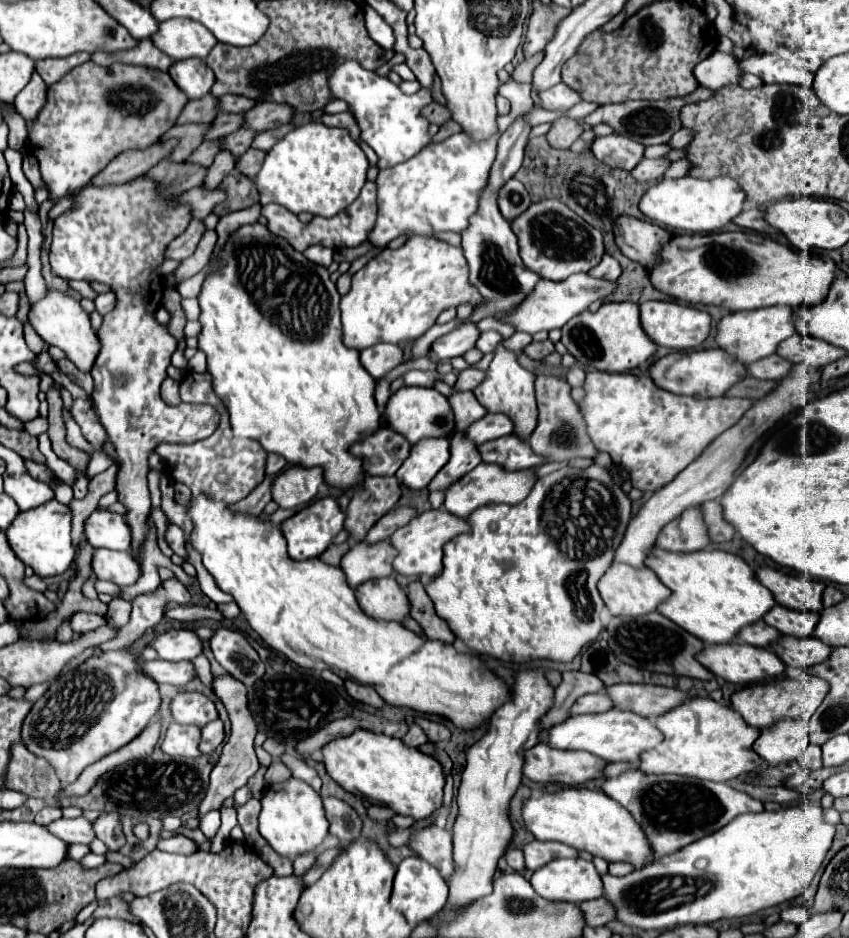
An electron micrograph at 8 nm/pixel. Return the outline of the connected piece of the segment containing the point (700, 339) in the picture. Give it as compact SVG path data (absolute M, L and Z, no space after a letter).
M655 300L643 302L639 304L639 308L641 308L643 330L659 346L673 348L673 350L693 350L693 348L699 348L711 332L711 314L705 310L683 306L677 302L655 302Z

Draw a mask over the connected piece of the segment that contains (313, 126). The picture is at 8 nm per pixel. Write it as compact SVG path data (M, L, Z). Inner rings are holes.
M309 122L285 134L265 156L255 178L261 206L275 202L289 212L311 212L313 216L335 216L347 208L361 192L367 180L367 156L343 128L329 128L321 122Z

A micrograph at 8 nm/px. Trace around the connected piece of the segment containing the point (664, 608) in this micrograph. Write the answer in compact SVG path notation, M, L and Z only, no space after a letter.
M655 546L645 566L671 590L671 596L659 606L659 612L683 630L703 638L705 644L729 644L737 640L745 626L759 622L767 610L777 606L773 594L763 588L751 566L737 554L723 550L671 554Z

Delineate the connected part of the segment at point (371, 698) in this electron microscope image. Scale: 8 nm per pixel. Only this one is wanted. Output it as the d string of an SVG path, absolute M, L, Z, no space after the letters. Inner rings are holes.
M345 678L345 688L349 692L349 696L353 700L359 700L359 702L365 702L365 704L371 704L375 708L381 708L385 702L381 700L381 696L371 688L371 686L363 686L351 678Z

